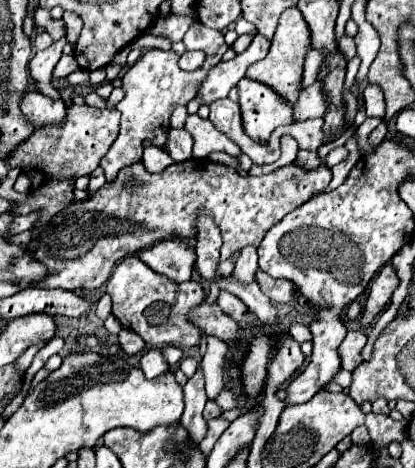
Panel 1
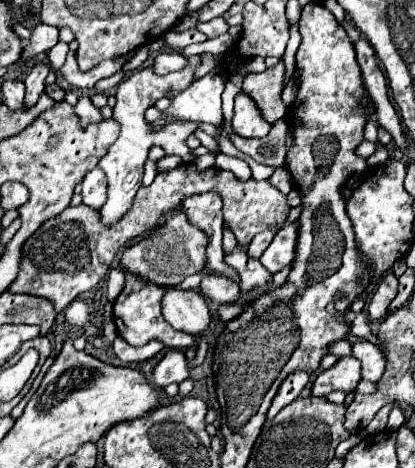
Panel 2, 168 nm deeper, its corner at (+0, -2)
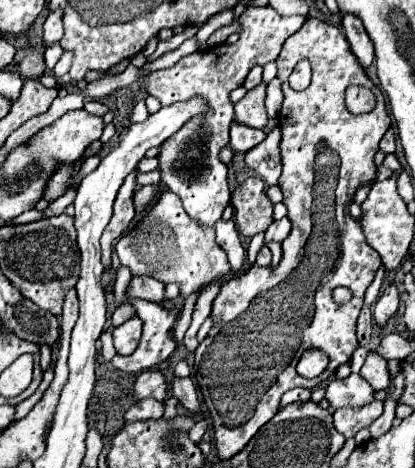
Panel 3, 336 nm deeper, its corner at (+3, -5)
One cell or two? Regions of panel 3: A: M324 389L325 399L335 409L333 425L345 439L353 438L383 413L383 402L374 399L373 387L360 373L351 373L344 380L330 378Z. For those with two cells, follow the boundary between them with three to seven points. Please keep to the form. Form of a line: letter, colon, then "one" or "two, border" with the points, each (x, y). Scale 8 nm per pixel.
A: two, border (374, 399), (361, 405), (335, 409)

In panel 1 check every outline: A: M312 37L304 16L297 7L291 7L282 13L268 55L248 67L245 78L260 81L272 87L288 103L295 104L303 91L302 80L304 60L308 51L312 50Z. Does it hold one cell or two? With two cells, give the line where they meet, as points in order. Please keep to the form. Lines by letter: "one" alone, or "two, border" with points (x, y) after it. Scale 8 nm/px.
A: one

